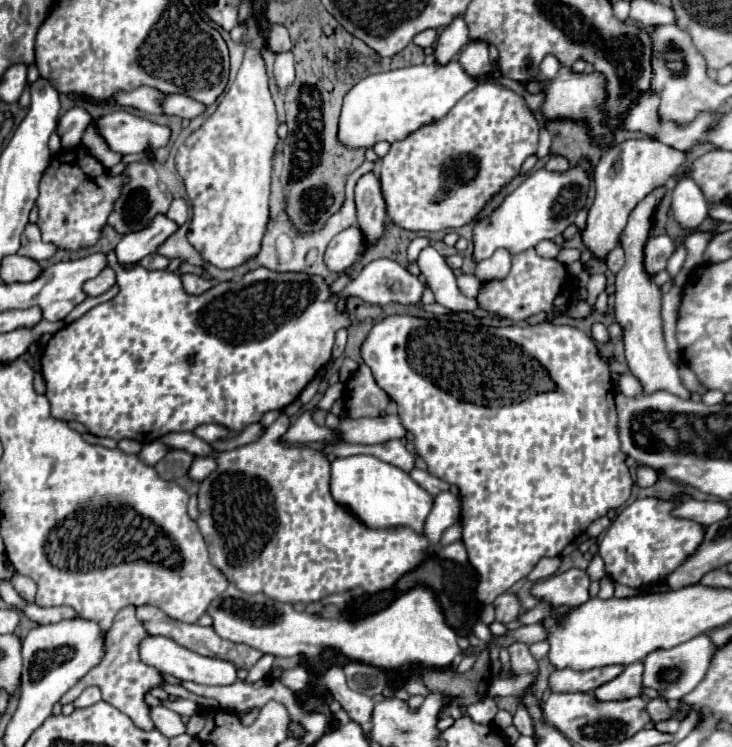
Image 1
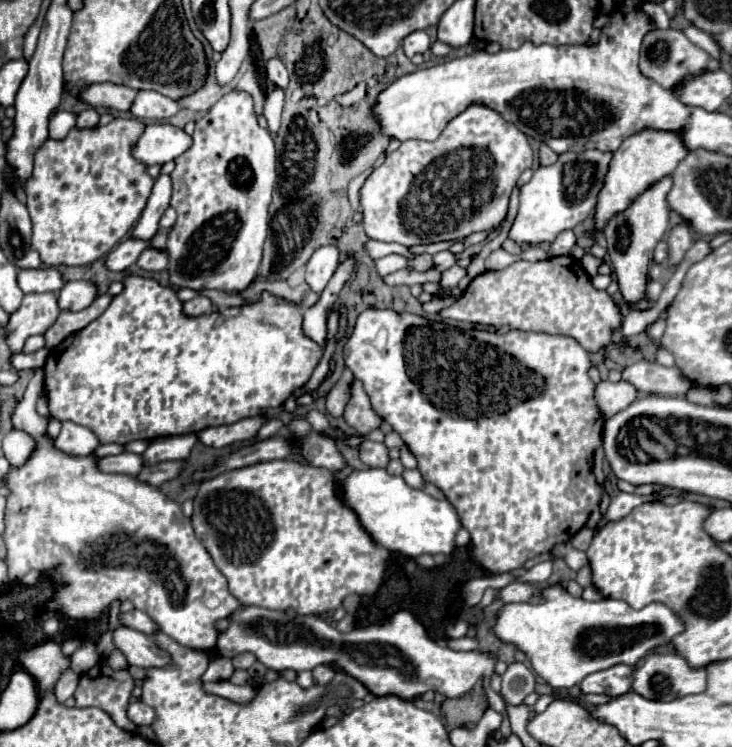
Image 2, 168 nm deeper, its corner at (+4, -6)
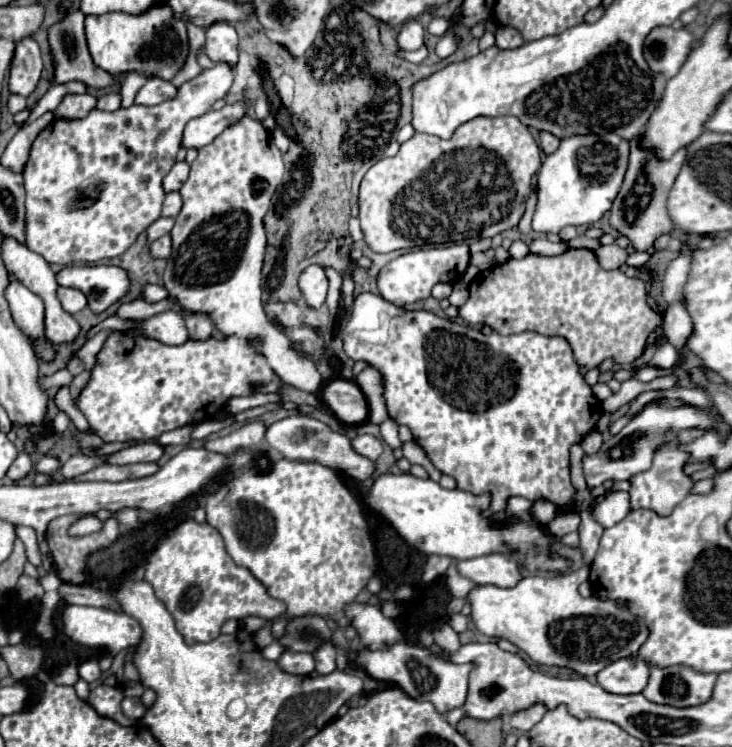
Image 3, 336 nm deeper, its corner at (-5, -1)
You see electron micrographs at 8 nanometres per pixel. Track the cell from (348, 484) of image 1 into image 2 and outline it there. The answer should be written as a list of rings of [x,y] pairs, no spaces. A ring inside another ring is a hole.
[[[360,469],[352,471],[344,481],[344,503],[358,515],[368,535],[382,547],[418,557],[422,553],[450,555],[454,537],[460,529],[456,509],[446,501],[438,501],[422,489],[412,489],[402,477],[390,475],[386,469]]]

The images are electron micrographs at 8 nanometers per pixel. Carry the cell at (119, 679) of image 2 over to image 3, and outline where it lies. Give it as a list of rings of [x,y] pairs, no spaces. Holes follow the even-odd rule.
[[[97,686],[91,690],[89,704],[95,708],[99,716],[109,716],[111,720],[117,720],[121,726],[133,726],[137,724],[135,720],[127,718],[121,712],[121,700],[123,700],[123,690],[121,688],[109,688],[109,686]]]

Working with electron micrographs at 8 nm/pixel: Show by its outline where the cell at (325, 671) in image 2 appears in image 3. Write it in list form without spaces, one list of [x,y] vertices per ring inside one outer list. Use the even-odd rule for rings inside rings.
[[[321,644],[321,648],[317,648],[317,652],[313,652],[315,658],[315,670],[319,674],[331,674],[335,670],[335,646],[329,644]]]

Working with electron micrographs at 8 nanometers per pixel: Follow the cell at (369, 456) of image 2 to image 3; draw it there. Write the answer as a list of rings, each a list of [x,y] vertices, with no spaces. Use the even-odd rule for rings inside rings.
[[[365,434],[365,436],[353,436],[351,438],[351,446],[353,446],[353,450],[357,454],[361,454],[361,456],[365,456],[369,460],[377,460],[379,454],[383,452],[381,442],[375,436],[369,436],[369,434]]]

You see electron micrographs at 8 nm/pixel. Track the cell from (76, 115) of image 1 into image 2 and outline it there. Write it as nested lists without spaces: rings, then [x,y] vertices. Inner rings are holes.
[[[88,109],[78,115],[76,129],[92,129],[92,127],[96,127],[96,123],[98,123],[98,113],[94,109]]]

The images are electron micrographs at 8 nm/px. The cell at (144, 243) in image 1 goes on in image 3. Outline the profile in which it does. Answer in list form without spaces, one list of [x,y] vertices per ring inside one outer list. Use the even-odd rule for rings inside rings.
[[[183,160],[183,162],[177,162],[177,164],[171,168],[171,172],[165,176],[165,180],[163,180],[165,192],[179,190],[181,184],[185,184],[187,176],[189,176],[189,164],[187,164],[185,160]]]

